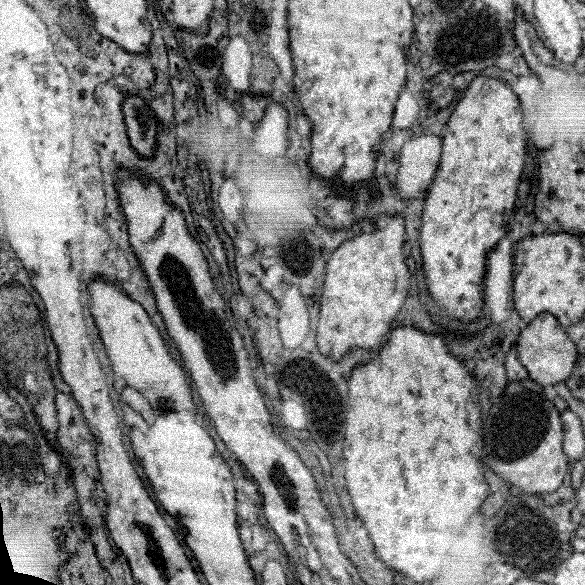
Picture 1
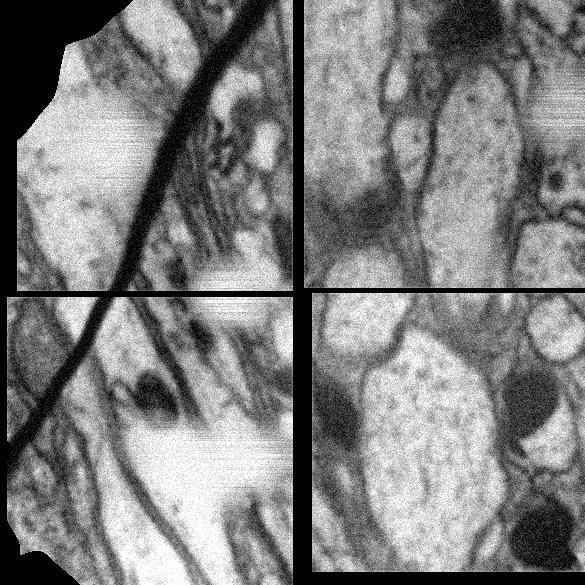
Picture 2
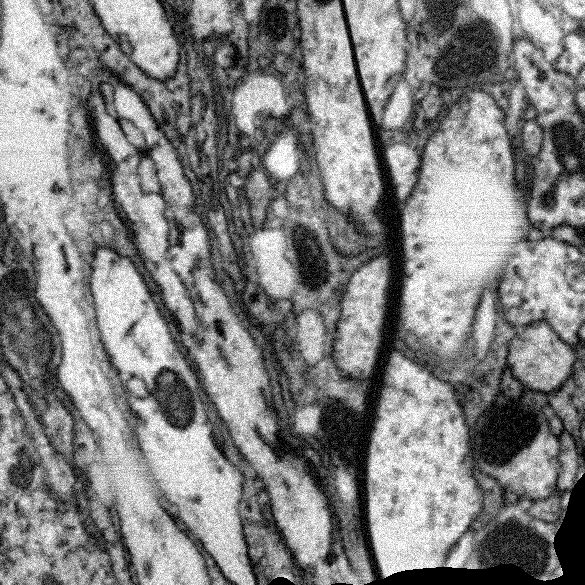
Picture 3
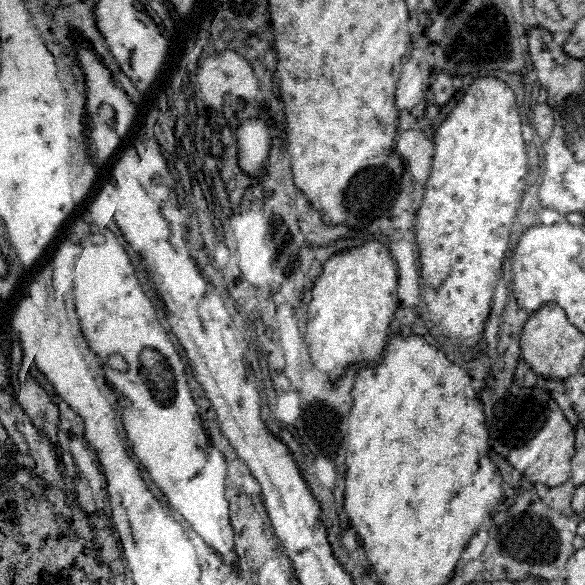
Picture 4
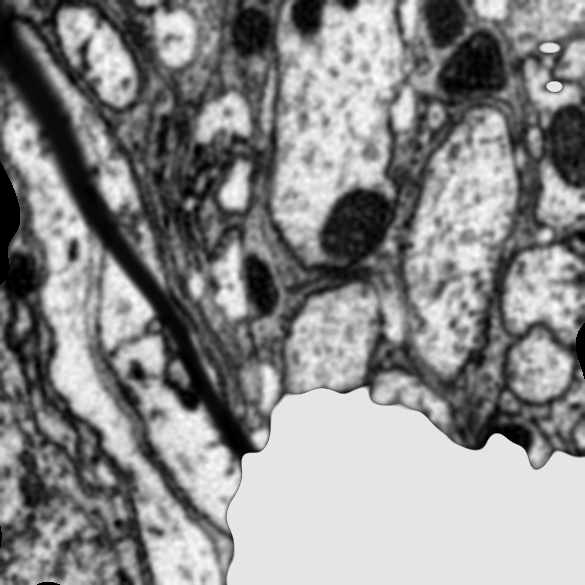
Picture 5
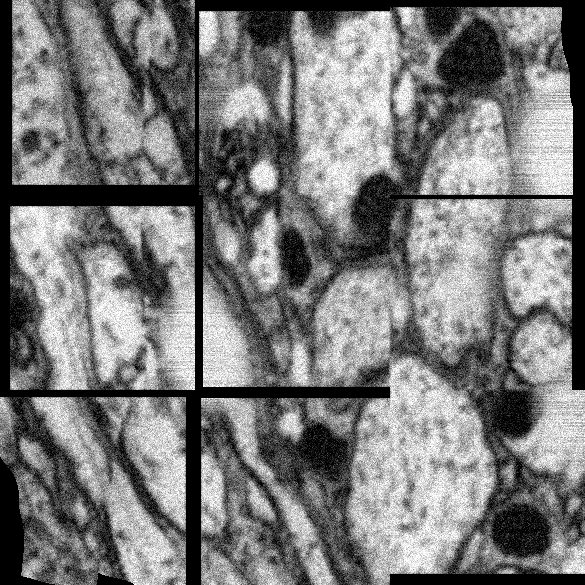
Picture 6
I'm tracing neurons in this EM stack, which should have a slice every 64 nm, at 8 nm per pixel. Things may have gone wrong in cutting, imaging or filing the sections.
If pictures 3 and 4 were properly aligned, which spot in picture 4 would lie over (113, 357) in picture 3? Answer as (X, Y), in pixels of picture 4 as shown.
(94, 336)

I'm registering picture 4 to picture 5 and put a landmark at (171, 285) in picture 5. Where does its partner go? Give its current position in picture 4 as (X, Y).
(193, 251)

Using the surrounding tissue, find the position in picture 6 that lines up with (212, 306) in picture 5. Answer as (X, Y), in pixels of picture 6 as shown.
(247, 274)

